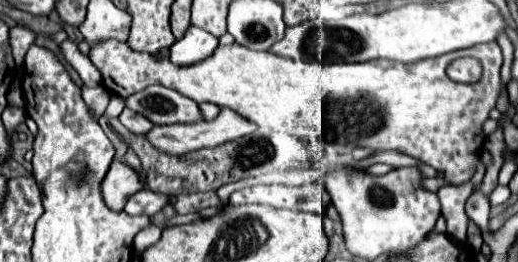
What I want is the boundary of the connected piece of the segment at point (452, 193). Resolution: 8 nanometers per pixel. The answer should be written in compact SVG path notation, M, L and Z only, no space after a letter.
M482 157L476 159L476 171L470 181L462 185L444 185L438 189L438 199L442 205L442 215L448 223L452 223L452 241L464 245L466 243L466 231L468 231L468 215L464 213L464 203L472 195L478 183L482 183L484 177L484 163Z

